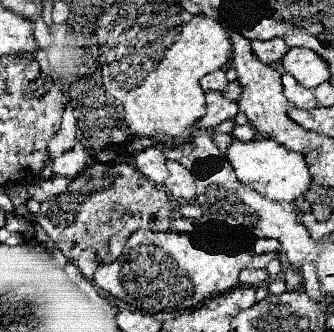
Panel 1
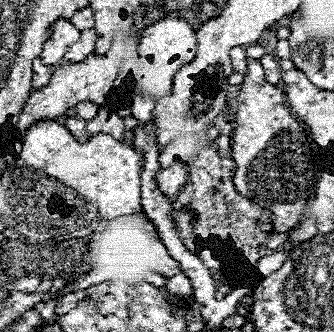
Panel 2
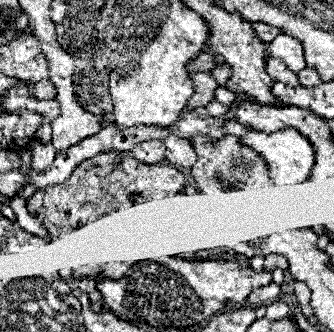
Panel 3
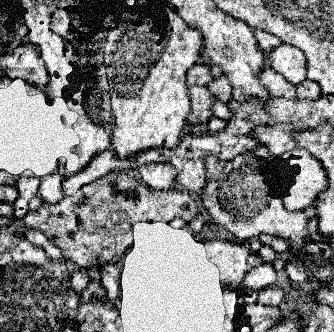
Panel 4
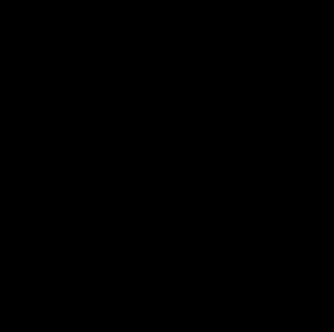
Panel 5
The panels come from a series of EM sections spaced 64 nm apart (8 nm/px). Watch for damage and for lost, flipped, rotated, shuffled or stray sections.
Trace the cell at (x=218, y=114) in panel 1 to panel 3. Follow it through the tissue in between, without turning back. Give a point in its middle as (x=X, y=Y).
(x=205, y=85)

